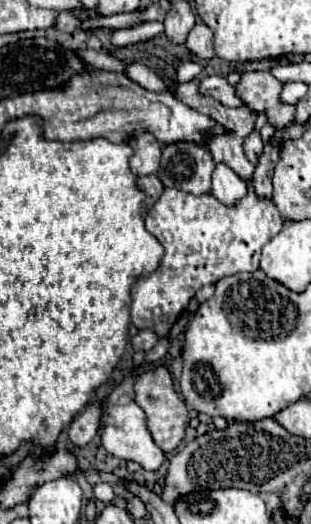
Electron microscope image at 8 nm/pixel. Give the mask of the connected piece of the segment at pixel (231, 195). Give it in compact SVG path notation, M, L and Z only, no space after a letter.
M219 163L213 171L213 187L211 193L217 201L221 201L223 205L231 207L235 205L239 199L243 199L247 195L247 183L237 177L231 169L227 169L227 165Z

